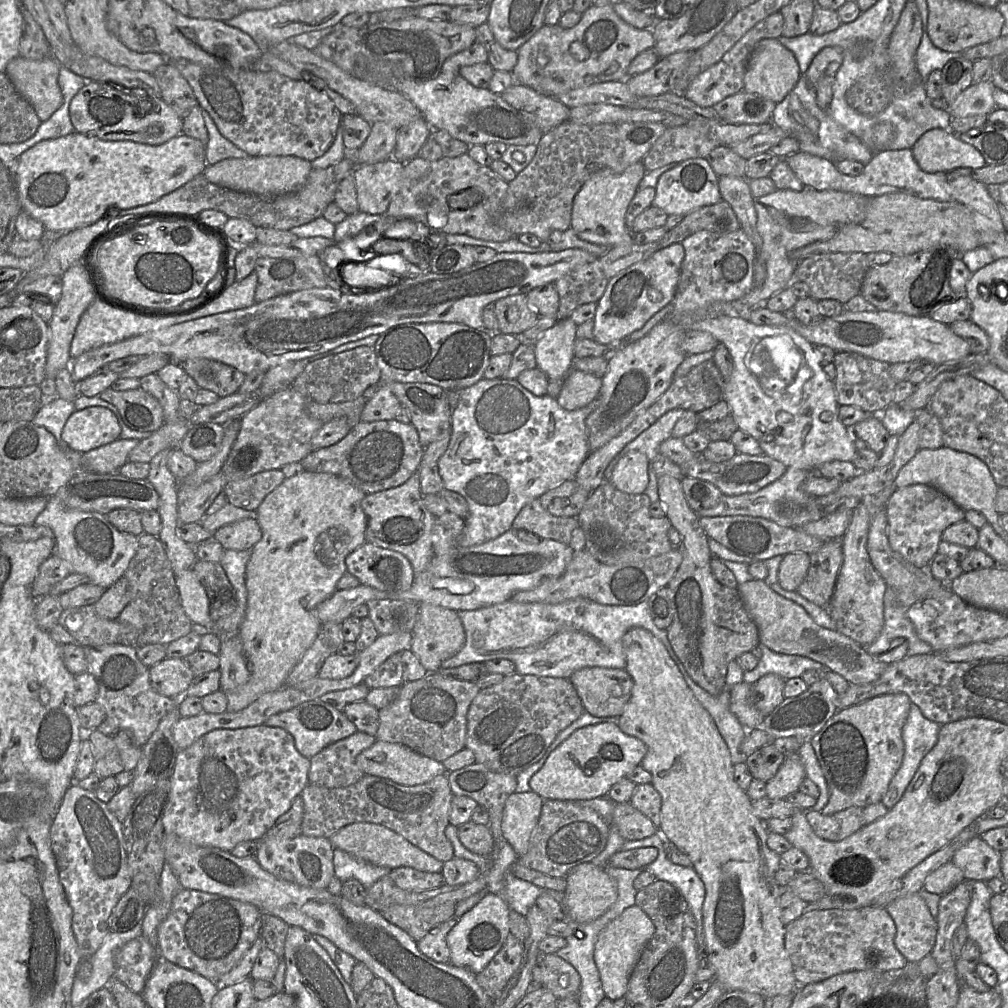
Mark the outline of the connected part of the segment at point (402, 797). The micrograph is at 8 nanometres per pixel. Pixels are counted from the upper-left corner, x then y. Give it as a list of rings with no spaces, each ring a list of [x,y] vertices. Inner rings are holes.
[[[447,773],[424,784],[405,786],[390,779],[365,774],[356,783],[327,788],[308,783],[302,793],[304,812],[301,831],[305,836],[330,838],[342,827],[368,822],[382,825],[432,857],[445,863],[454,857],[453,845],[445,835],[453,793]]]

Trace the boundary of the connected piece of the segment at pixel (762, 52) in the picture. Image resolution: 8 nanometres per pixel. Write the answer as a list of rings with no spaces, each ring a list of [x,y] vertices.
[[[763,39],[750,54],[743,90],[777,104],[794,88],[800,76],[794,54],[778,39]]]

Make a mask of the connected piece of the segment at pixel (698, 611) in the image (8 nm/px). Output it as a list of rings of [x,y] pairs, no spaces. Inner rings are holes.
[[[663,475],[657,478],[657,484],[665,517],[682,538],[678,549],[683,559],[667,585],[675,604],[673,621],[666,629],[668,640],[692,680],[709,694],[717,696],[727,689],[728,664],[760,643],[758,627],[745,609],[738,589],[722,585],[713,575],[709,537],[699,523],[700,516],[685,499],[681,480]]]

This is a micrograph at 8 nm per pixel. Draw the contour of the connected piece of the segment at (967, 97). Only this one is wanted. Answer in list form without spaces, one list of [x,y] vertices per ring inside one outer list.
[[[992,81],[971,84],[950,106],[950,115],[954,118],[988,115],[996,108],[994,89]]]

